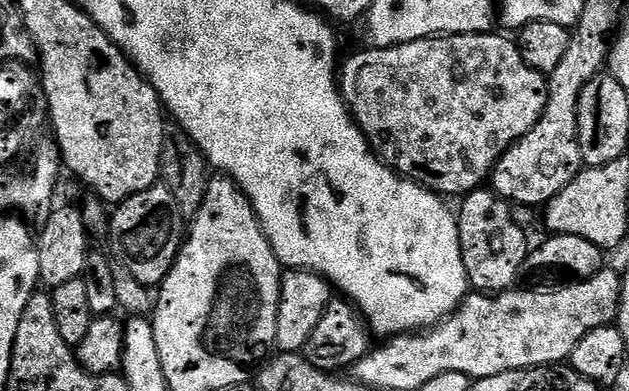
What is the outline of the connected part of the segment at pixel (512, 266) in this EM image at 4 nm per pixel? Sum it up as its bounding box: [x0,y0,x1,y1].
[457,188,531,292]

